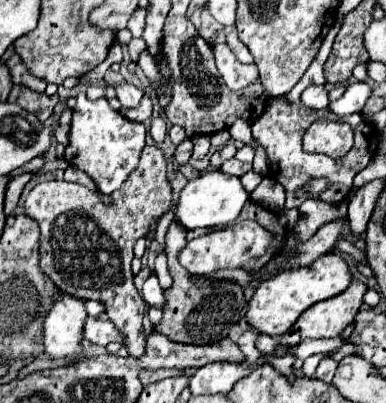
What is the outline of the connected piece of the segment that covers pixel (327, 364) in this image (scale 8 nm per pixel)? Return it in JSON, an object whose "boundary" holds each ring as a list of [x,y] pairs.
{"boundary":[[[324,357],[324,359],[320,361],[320,365],[318,365],[318,369],[316,369],[314,375],[316,375],[318,379],[324,379],[326,383],[330,383],[332,377],[334,377],[336,367],[338,367],[338,363],[336,363],[332,357]]]}

